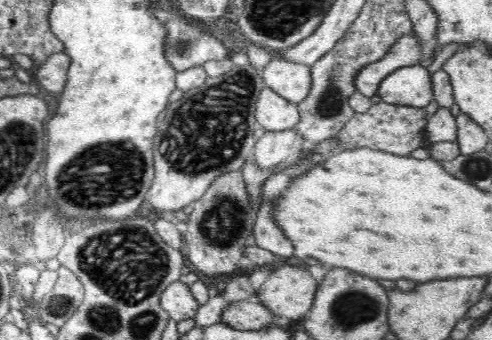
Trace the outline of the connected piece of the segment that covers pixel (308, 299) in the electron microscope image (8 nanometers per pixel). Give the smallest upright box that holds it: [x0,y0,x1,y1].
[255,264,317,324]

